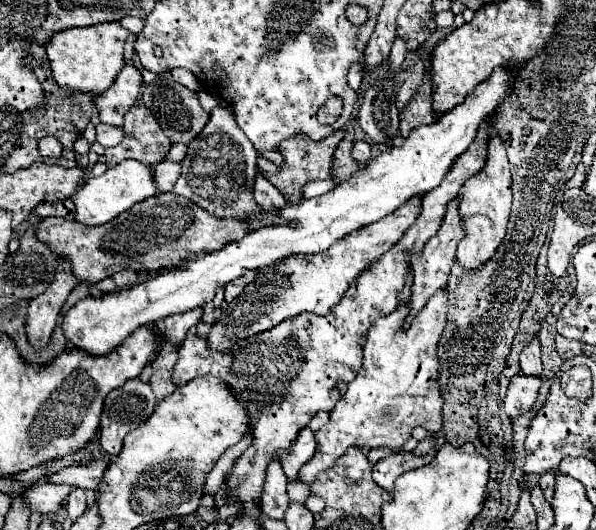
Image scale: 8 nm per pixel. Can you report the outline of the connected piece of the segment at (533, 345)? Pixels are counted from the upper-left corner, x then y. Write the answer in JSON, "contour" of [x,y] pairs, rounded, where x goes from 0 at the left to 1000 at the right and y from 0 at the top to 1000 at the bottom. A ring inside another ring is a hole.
{"contour":[[[894,640],[874,666],[874,708],[908,708],[908,651]]]}

